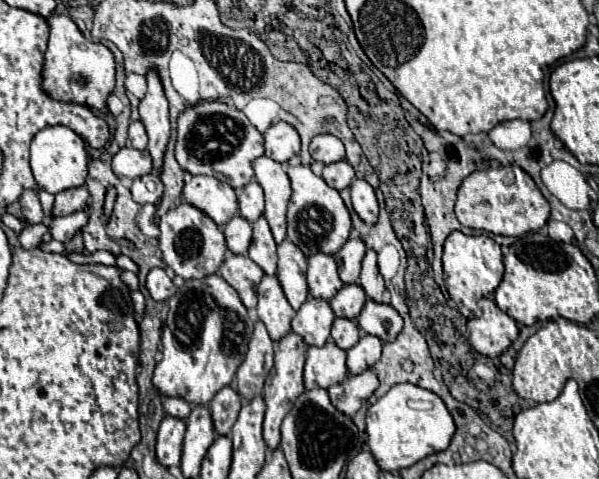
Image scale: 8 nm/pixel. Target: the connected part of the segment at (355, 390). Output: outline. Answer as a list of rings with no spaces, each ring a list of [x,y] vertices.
[[[366,368],[364,372],[348,374],[340,384],[330,386],[328,394],[334,406],[338,406],[338,410],[354,416],[362,402],[366,402],[374,394],[378,384],[380,384],[378,376],[370,368]]]

